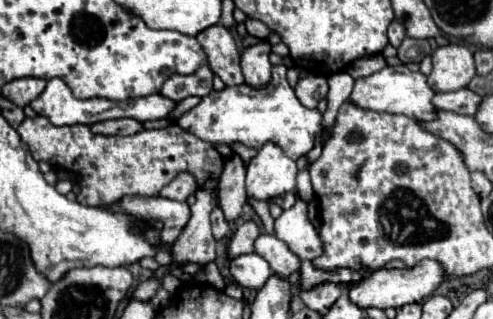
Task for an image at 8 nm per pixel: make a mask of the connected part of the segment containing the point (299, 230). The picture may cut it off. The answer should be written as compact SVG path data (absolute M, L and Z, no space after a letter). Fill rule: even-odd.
M298 198L296 204L290 210L284 210L276 220L276 238L286 242L302 260L314 260L324 254L324 242L310 224L306 208L302 208L302 198Z

